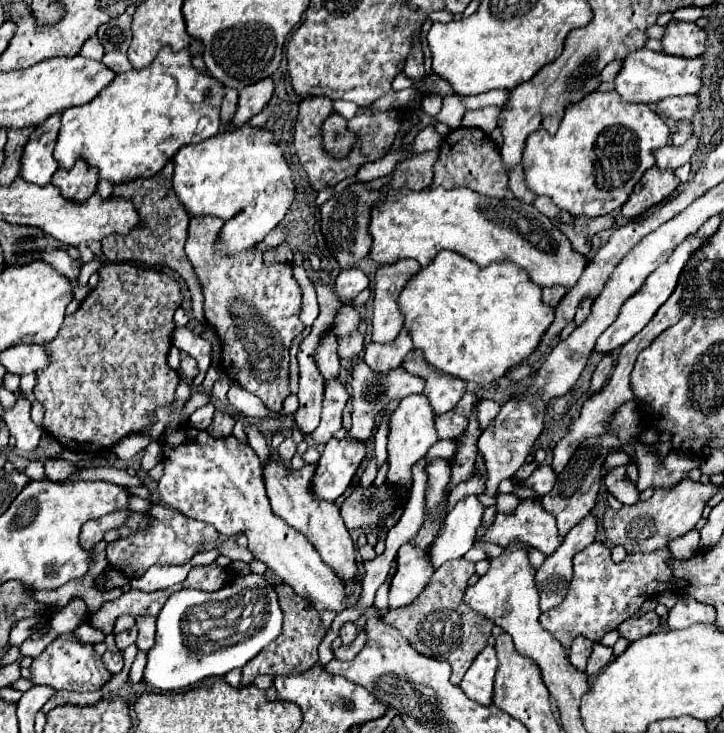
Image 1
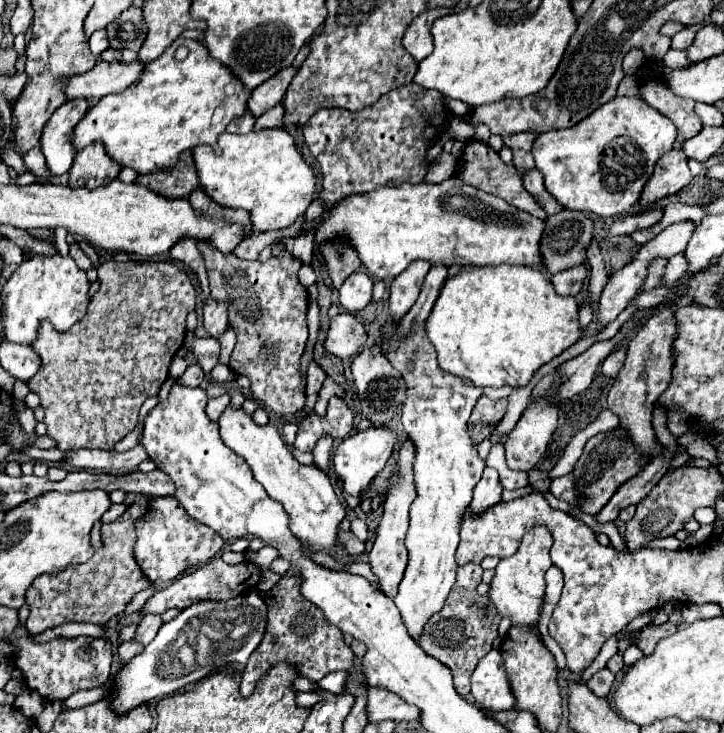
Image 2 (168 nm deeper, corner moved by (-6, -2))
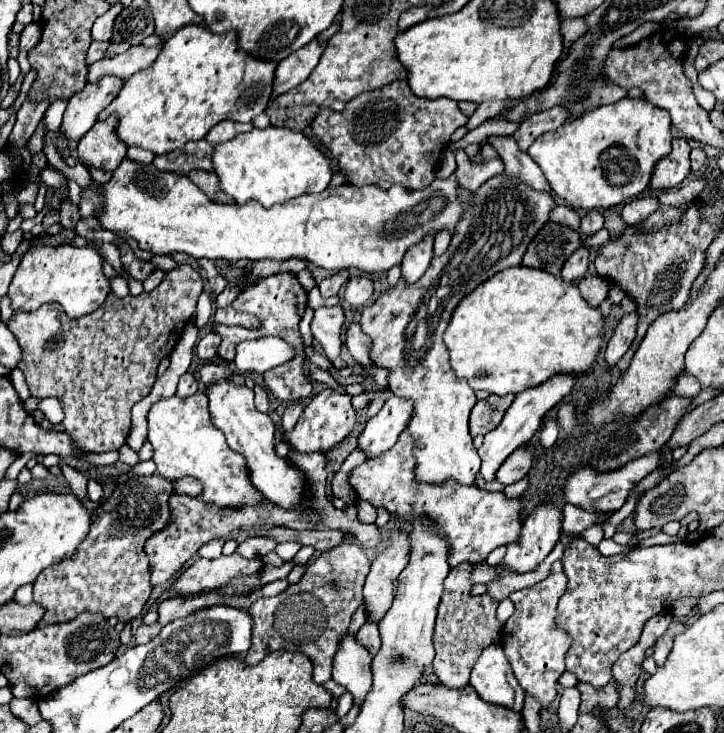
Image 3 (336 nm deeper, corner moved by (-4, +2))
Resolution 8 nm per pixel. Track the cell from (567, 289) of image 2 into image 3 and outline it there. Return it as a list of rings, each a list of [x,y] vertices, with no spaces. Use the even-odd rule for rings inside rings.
[[[578,248],[568,260],[566,264],[562,266],[562,280],[566,282],[578,282],[586,276],[586,270],[588,270],[588,250],[586,248]]]

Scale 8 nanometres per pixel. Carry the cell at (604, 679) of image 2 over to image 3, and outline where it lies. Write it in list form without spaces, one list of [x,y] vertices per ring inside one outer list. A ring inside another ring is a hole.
[[[610,680],[602,688],[594,688],[592,684],[580,682],[578,690],[582,694],[580,712],[594,712],[598,708],[614,708],[620,700],[620,686],[616,680]]]

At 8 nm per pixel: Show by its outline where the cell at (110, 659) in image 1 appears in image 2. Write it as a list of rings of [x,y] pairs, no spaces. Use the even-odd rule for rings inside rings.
[[[130,640],[130,642],[120,644],[120,648],[118,648],[118,656],[120,656],[122,662],[128,662],[128,660],[132,660],[132,656],[138,656],[142,650],[144,650],[142,644],[138,644],[136,640]]]

